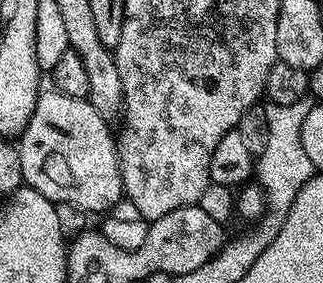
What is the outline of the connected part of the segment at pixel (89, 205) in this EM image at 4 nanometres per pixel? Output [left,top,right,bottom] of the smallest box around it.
[19,90,123,213]

